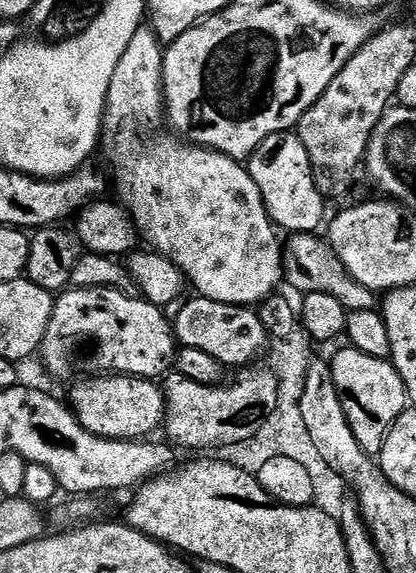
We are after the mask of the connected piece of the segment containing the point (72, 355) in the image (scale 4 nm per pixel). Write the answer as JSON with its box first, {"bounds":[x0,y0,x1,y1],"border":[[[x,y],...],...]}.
{"bounds":[41,287,177,382],"border":[[[72,287],[55,300],[41,349],[43,364],[49,375],[70,382],[108,374],[162,377],[172,367],[177,351],[172,321],[163,315],[164,309],[156,304],[126,296],[116,288]]]}

